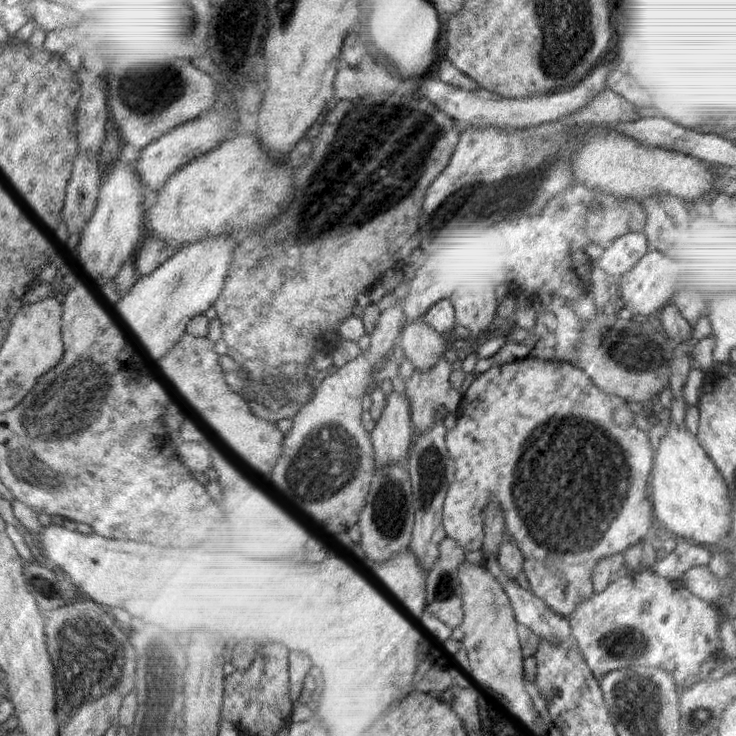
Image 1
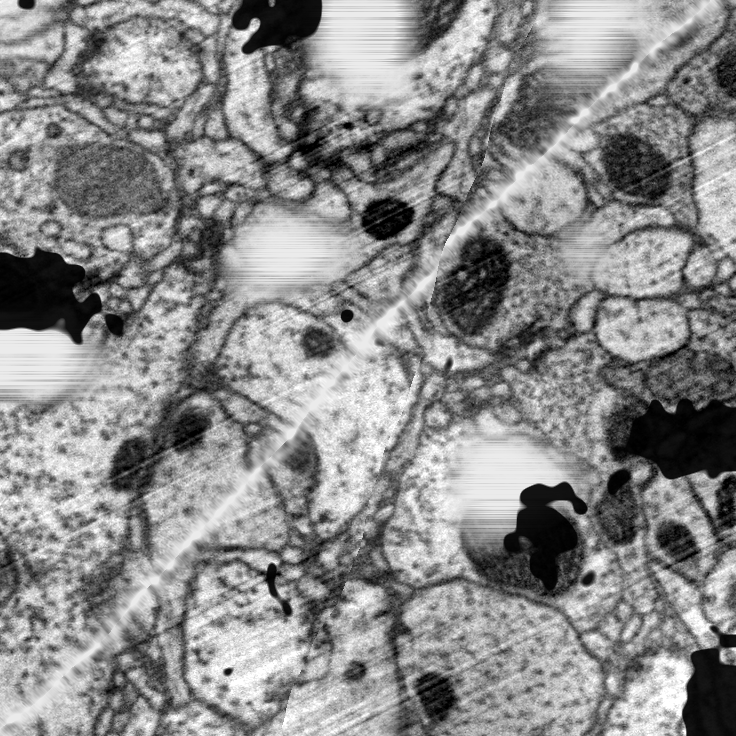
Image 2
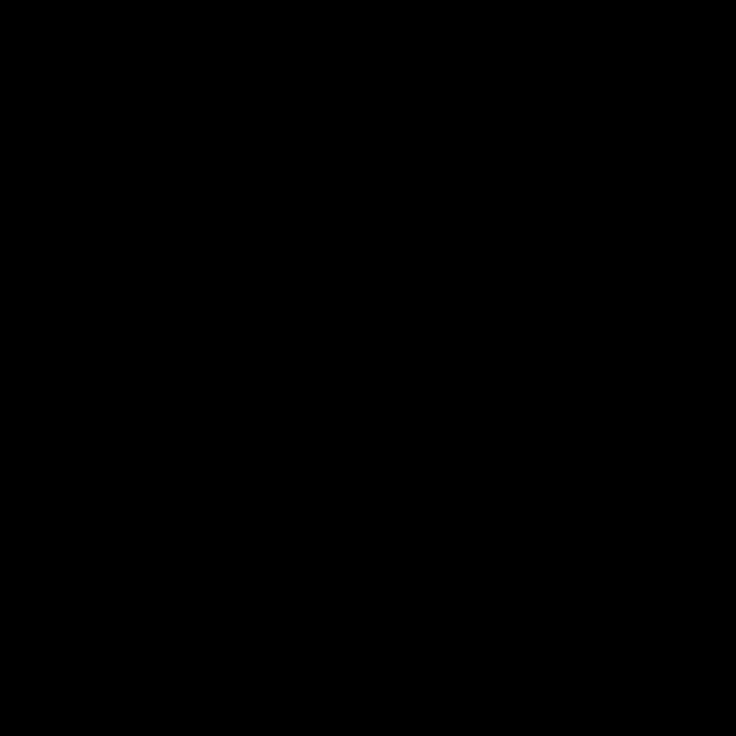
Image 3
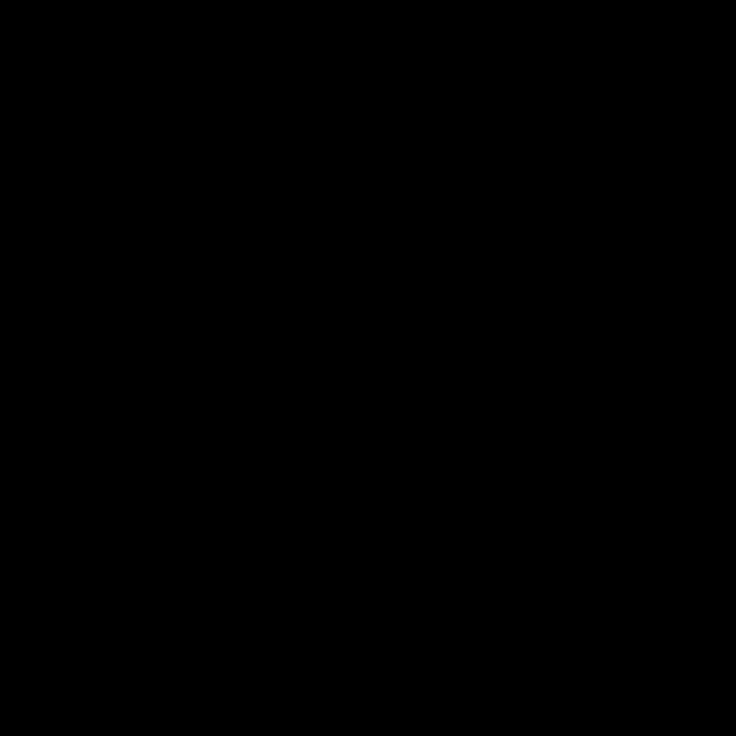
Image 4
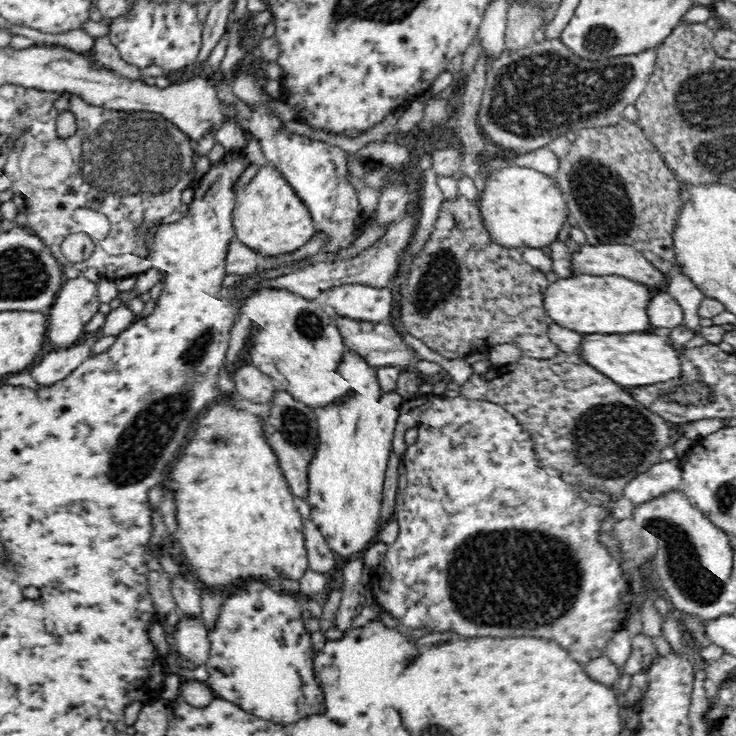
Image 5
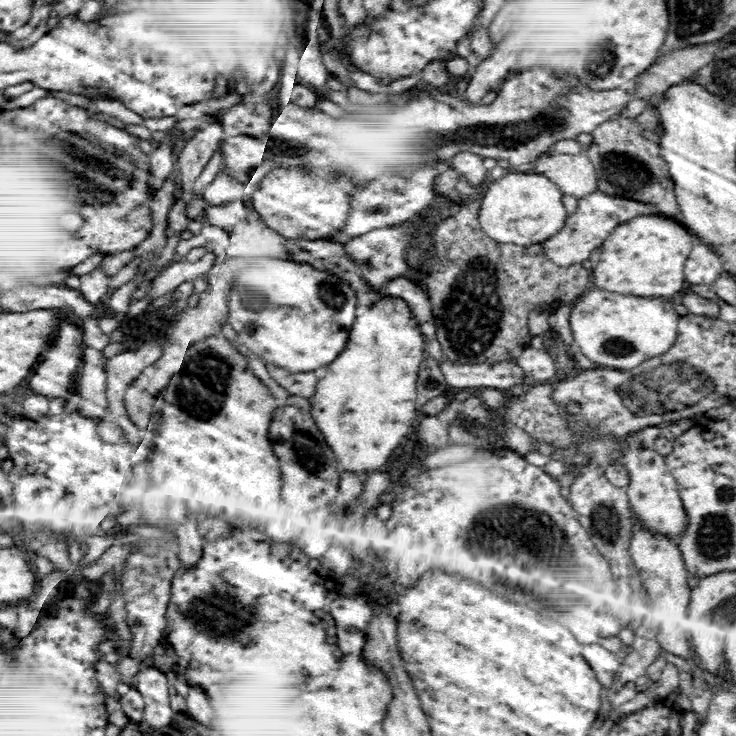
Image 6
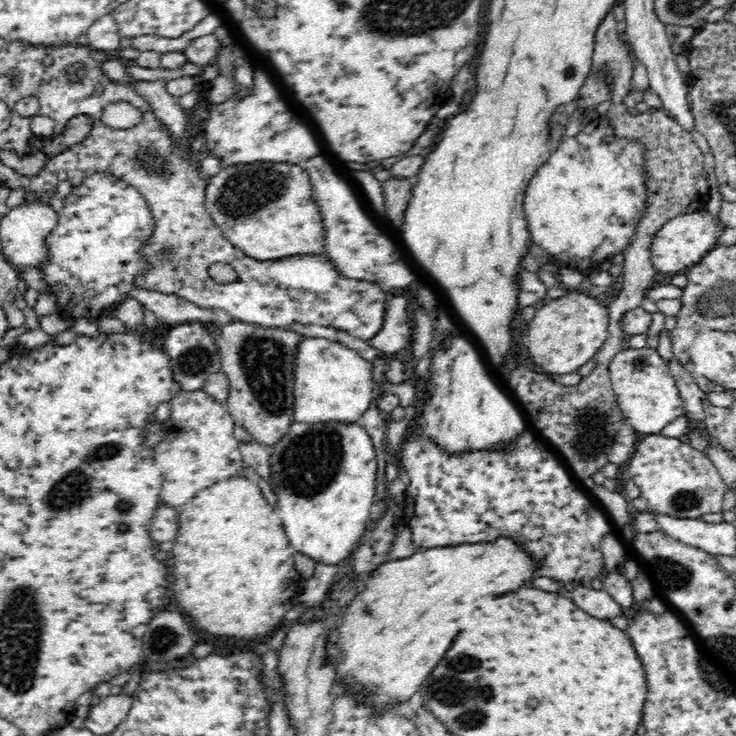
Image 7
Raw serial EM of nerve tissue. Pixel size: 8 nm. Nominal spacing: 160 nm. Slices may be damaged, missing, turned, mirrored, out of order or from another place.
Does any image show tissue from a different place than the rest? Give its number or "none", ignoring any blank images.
1

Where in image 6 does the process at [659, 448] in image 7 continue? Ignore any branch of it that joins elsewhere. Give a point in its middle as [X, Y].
[729, 473]

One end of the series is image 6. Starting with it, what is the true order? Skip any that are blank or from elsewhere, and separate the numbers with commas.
6, 2, 5, 7

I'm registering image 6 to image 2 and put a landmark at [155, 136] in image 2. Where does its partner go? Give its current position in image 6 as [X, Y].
[152, 130]

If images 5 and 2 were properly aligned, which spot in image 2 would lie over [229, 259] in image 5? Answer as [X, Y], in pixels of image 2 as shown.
[230, 285]

